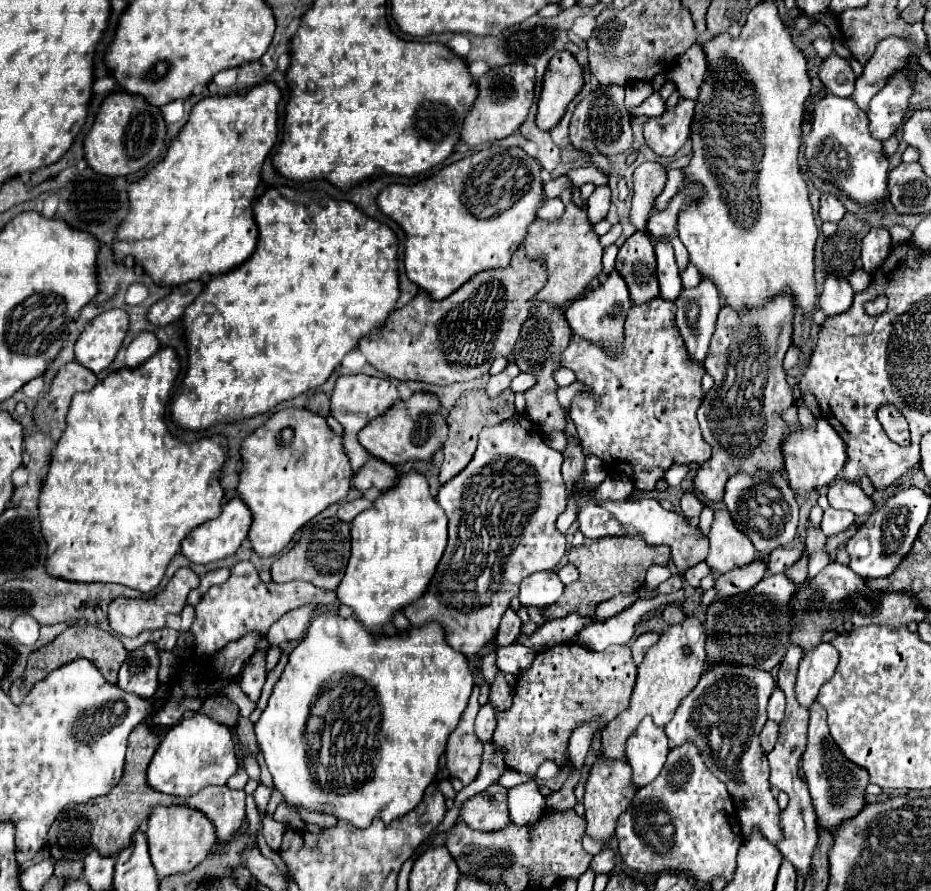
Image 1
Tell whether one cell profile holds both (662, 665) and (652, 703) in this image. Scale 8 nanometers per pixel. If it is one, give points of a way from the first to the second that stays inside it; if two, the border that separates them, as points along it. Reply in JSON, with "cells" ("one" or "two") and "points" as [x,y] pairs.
{"cells":"one","points":[[660,694]]}

